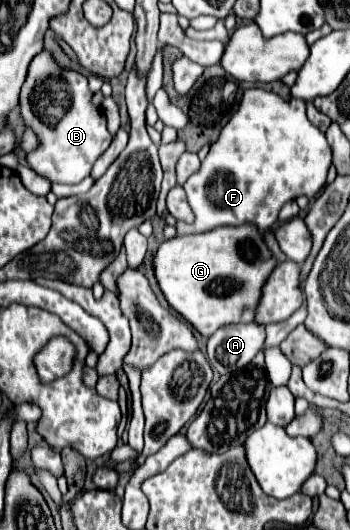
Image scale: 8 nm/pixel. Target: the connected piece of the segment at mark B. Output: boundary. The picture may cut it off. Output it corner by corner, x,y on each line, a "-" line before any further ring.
42,49
28,67
20,91
20,117
24,127
32,129
38,137
36,149
26,153
26,163
48,181
80,183
112,143
112,135
106,129
106,115
102,107
92,103
88,79
78,71
60,67
48,49

